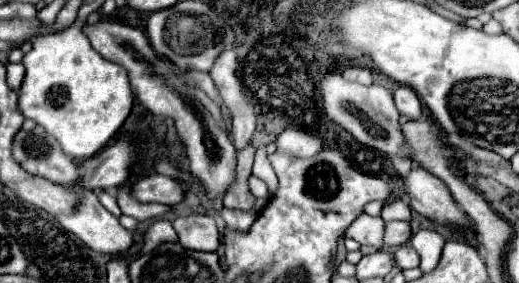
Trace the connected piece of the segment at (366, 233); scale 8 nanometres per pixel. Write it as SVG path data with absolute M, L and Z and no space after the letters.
M361 214L345 232L347 238L357 240L359 244L369 244L375 248L383 248L385 236L385 222L381 218L373 218L369 214Z

